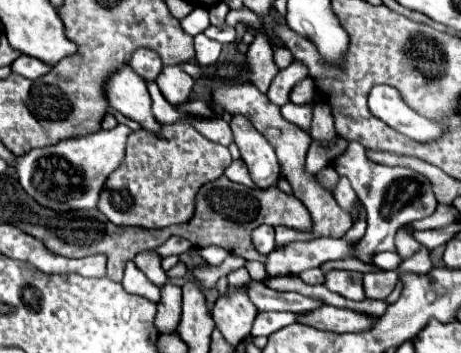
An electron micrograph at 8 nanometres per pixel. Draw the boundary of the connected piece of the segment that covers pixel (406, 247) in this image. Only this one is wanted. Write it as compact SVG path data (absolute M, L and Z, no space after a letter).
M399 229L397 235L395 235L395 247L397 247L397 253L399 253L403 259L407 259L407 257L413 255L421 245L413 239L413 235L411 235L409 231Z

